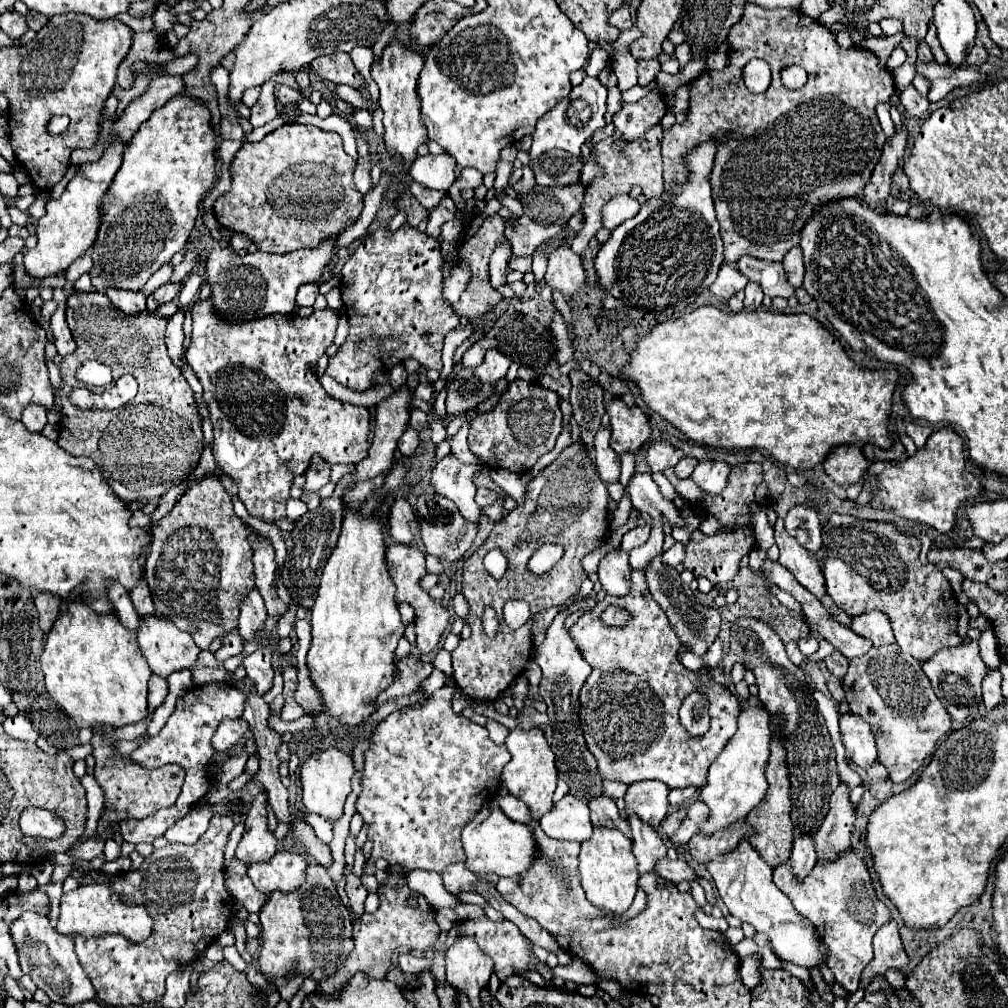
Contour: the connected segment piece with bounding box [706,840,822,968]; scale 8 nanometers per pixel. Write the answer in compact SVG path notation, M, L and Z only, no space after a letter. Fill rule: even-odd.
M742 840L732 852L720 854L716 860L710 860L706 864L706 870L714 878L714 884L728 912L742 922L750 922L758 932L768 934L776 956L806 968L814 968L822 962L822 954L818 952L820 938L812 922L798 914L790 898L772 882L772 868L760 858L760 854L748 840Z

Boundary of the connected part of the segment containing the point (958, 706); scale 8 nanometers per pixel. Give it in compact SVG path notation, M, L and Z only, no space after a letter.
M976 640L962 642L956 648L944 648L938 654L934 654L932 658L922 660L922 672L930 678L932 690L946 706L952 720L964 722L970 718L974 706L980 706L980 702L982 702L980 682L986 676L986 664L980 658L980 648L978 648Z

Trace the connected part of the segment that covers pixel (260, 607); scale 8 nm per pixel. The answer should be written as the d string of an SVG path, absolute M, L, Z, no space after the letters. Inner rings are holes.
M258 588L250 590L248 596L244 596L242 604L240 604L240 618L238 618L238 632L244 640L254 638L266 620L266 606L262 602L262 596L258 592Z

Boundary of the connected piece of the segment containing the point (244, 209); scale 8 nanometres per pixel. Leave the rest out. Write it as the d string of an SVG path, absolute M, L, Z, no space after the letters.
M286 124L260 142L244 142L230 162L232 186L226 194L218 196L214 202L216 220L234 232L246 234L262 252L286 254L300 248L318 246L326 234L342 230L350 218L358 218L362 212L362 194L352 182L356 160L348 156L342 148L342 138L334 132L324 132L316 126Z

